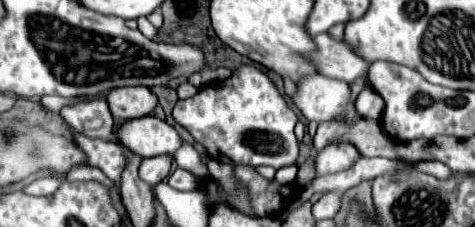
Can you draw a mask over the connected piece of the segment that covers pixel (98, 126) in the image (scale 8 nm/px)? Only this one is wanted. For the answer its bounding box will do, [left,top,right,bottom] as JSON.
[61,98,113,140]

